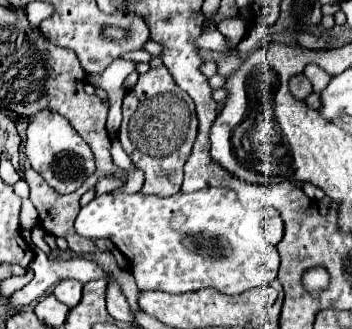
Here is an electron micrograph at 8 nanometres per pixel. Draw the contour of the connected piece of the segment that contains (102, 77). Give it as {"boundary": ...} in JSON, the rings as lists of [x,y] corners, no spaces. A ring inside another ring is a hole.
{"boundary":[[[115,60],[111,62],[101,74],[87,74],[87,82],[105,90],[107,98],[111,102],[109,118],[107,118],[107,132],[109,136],[115,136],[121,126],[121,98],[125,96],[125,78],[135,70],[135,62],[129,60]]]}

